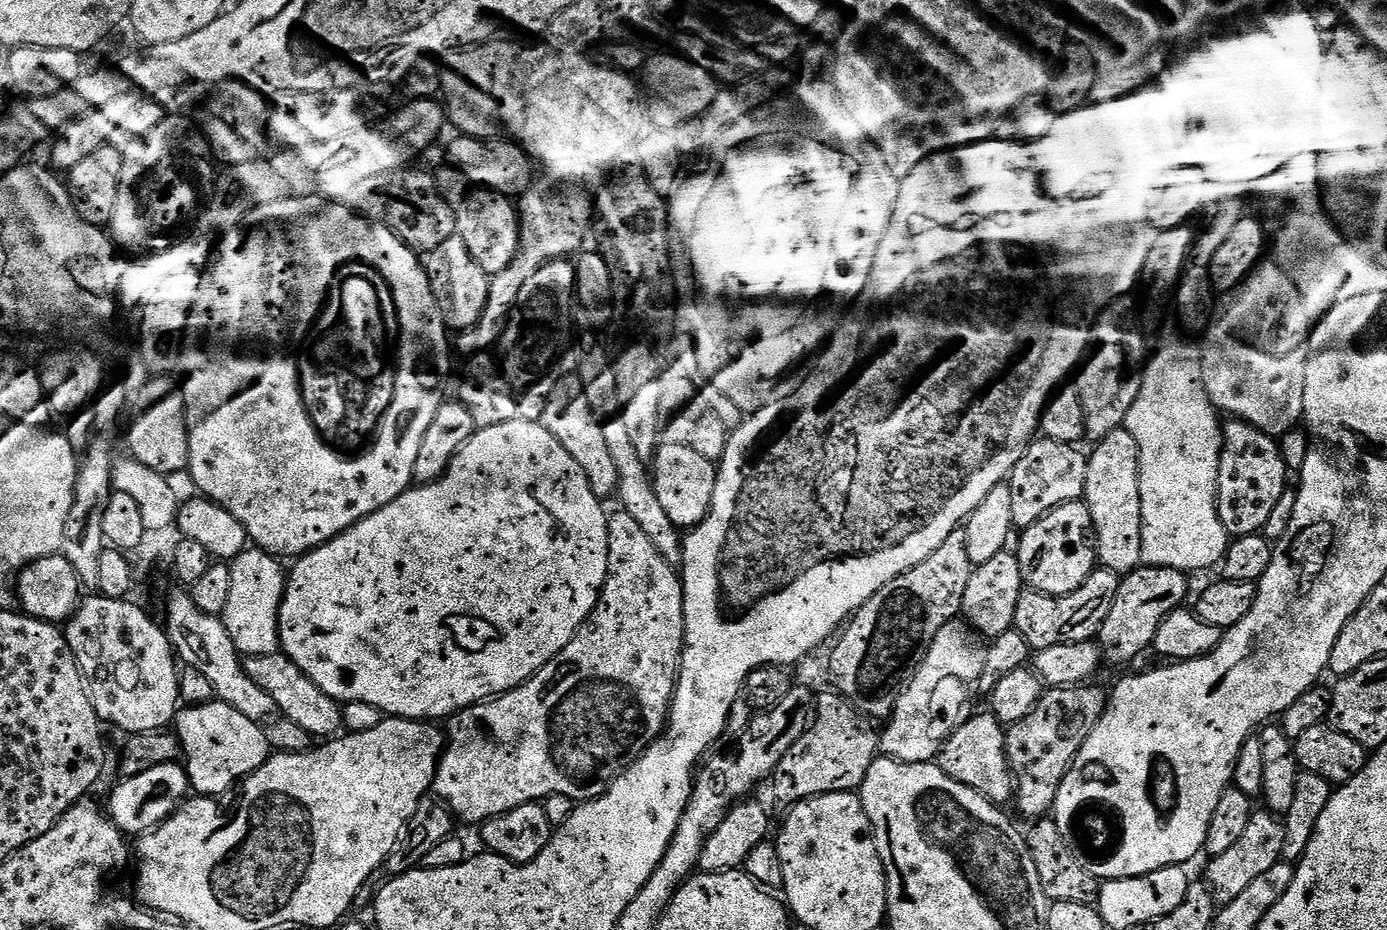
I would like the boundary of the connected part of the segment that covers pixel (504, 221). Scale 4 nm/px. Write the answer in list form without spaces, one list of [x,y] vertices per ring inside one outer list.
[[[490,188],[469,191],[456,213],[456,235],[466,242],[474,262],[486,270],[489,278],[494,277],[506,270],[506,266],[514,262],[514,254],[518,254],[520,214],[517,205],[509,197]]]

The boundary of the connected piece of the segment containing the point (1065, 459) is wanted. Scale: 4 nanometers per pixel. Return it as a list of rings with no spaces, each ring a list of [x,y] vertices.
[[[1047,438],[1033,439],[1006,481],[1010,486],[1013,529],[1023,530],[1034,526],[1034,522],[1050,514],[1050,510],[1084,499],[1088,456],[1080,453],[1080,450],[1074,444],[1063,444]]]

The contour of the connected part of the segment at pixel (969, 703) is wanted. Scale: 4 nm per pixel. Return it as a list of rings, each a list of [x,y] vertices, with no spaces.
[[[957,618],[946,622],[930,642],[924,660],[916,667],[896,709],[880,732],[880,752],[903,764],[926,764],[935,761],[941,746],[972,717],[980,679],[986,666],[986,644],[973,632],[967,620]]]

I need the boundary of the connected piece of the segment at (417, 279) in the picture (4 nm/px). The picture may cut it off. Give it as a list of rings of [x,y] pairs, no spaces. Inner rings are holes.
[[[326,199],[311,200],[279,200],[270,202],[258,210],[254,210],[250,217],[251,223],[256,223],[260,228],[248,228],[241,226],[233,228],[226,233],[215,253],[214,259],[207,265],[206,271],[201,275],[198,286],[198,298],[194,298],[194,310],[188,319],[188,331],[184,338],[182,349],[182,372],[185,372],[182,387],[184,390],[184,401],[186,402],[186,422],[188,423],[188,437],[190,438],[190,458],[188,459],[187,471],[192,472],[192,480],[201,497],[213,500],[218,506],[230,510],[238,522],[248,532],[249,541],[255,547],[275,558],[292,556],[299,558],[305,552],[312,552],[324,544],[329,544],[336,536],[341,536],[346,529],[352,528],[364,520],[370,514],[374,514],[377,508],[385,508],[396,497],[407,492],[413,483],[411,472],[411,460],[416,459],[418,450],[422,450],[422,438],[426,438],[426,430],[430,430],[430,422],[434,422],[434,414],[438,414],[441,404],[445,403],[446,395],[440,387],[452,368],[453,349],[450,347],[450,329],[445,324],[442,314],[438,310],[438,302],[434,298],[434,290],[430,286],[430,278],[424,269],[423,259],[413,252],[408,245],[402,243],[384,224],[378,224],[351,212],[347,204],[333,202]],[[348,256],[368,256],[368,260],[376,260],[384,272],[388,272],[388,280],[396,284],[396,300],[400,300],[400,312],[406,317],[405,348],[402,350],[402,380],[403,386],[398,390],[398,406],[396,414],[392,416],[391,422],[386,424],[386,434],[383,435],[382,443],[376,445],[376,453],[373,459],[357,462],[350,466],[342,466],[340,460],[330,458],[330,453],[322,451],[319,442],[314,442],[312,428],[306,427],[304,410],[298,406],[296,401],[296,372],[290,363],[290,354],[297,340],[304,336],[304,323],[312,320],[312,312],[320,306],[320,291],[328,288],[328,279],[332,277],[330,270],[340,264],[340,260],[348,260]]]

